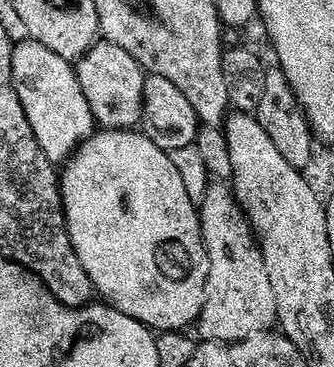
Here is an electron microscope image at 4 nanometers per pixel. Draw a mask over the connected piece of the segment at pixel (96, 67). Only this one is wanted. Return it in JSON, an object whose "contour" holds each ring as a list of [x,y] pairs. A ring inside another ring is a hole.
{"contour":[[[100,41],[83,59],[83,93],[103,129],[134,130],[144,120],[143,83],[145,71],[135,58],[119,46]]]}

